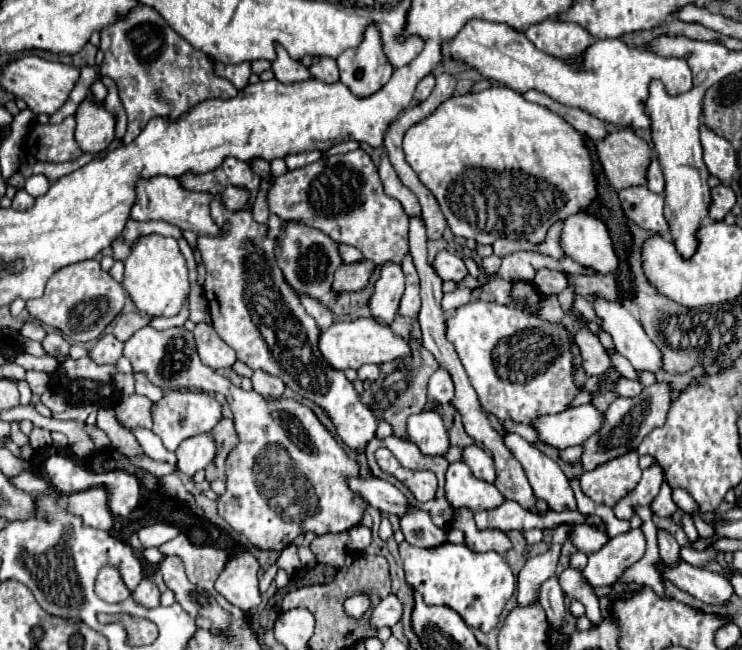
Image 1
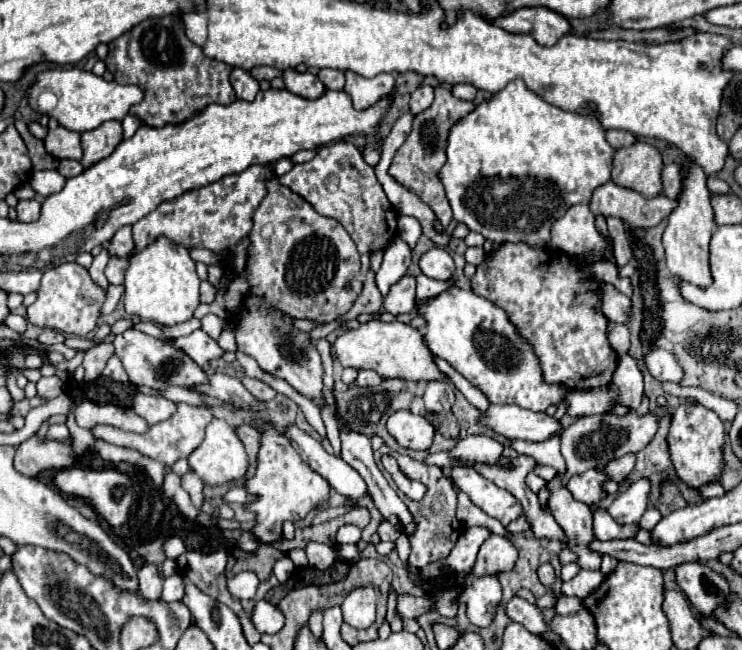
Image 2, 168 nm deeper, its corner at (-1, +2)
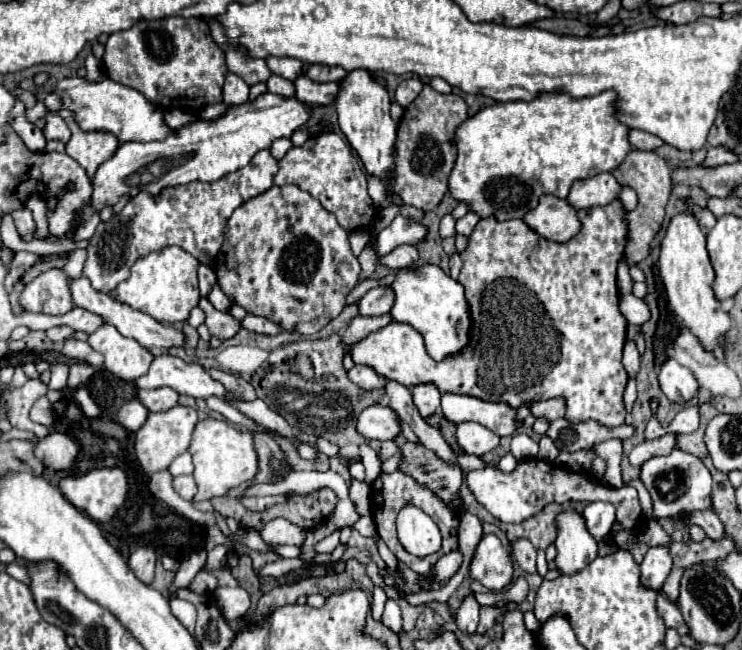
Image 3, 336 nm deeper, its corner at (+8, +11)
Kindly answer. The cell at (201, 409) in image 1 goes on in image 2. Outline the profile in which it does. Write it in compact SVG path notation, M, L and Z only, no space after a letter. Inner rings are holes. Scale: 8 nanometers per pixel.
M178 403L178 409L176 413L162 421L162 423L156 423L152 425L144 435L132 435L128 437L128 433L120 431L120 429L114 429L114 427L96 427L94 429L94 437L96 439L104 439L112 445L118 445L118 447L128 447L128 449L134 449L150 459L156 459L160 463L164 463L166 467L172 467L178 459L184 459L188 457L204 439L204 427L212 421L212 413L210 409L206 407L192 407L192 405L186 405L186 403Z

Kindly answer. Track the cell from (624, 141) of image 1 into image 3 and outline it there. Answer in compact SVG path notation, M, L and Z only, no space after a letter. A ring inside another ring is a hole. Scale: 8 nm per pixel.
M633 148L623 164L615 170L615 178L621 186L629 186L637 192L639 198L639 206L627 214L627 244L625 244L625 258L629 264L637 264L643 258L647 258L649 254L649 244L655 236L655 232L661 228L661 222L665 218L665 204L669 200L671 194L671 168L667 166L667 162L655 154L655 152L639 152L637 148Z

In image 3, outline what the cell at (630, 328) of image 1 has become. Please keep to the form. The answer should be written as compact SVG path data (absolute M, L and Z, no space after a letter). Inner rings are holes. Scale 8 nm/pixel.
M667 358L657 368L657 376L659 376L663 394L673 402L687 402L699 390L699 384L697 384L695 376L691 374L691 370L677 364L673 358Z

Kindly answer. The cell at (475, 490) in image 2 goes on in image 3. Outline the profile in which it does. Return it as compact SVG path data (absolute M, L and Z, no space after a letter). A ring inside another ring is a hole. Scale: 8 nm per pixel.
M533 458L533 460L525 460L519 462L517 468L511 474L503 474L499 468L483 468L483 470L471 470L465 476L465 484L469 486L469 490L475 494L477 502L483 504L497 520L501 522L523 522L525 518L533 516L535 512L539 512L545 504L557 500L559 504L569 502L569 500L605 500L617 506L617 522L613 524L611 534L605 538L605 546L599 546L599 554L609 554L615 552L617 546L611 540L611 536L617 530L629 528L629 530L639 530L643 526L643 518L641 518L641 506L637 500L637 490L633 486L623 486L623 488L611 488L605 484L595 482L589 474L585 472L571 472L567 468L559 468L551 462Z

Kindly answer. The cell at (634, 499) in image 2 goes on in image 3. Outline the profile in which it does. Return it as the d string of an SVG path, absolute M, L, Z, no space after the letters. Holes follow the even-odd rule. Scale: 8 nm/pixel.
M591 502L583 510L583 518L593 538L601 542L611 532L611 526L615 524L615 506L611 502Z

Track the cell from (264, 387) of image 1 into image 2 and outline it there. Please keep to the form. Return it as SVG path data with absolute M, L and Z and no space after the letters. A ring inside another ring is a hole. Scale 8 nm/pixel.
M242 377L242 385L260 401L270 401L276 397L276 391L272 387L268 387L266 383L258 381L258 379L252 379L252 377Z

